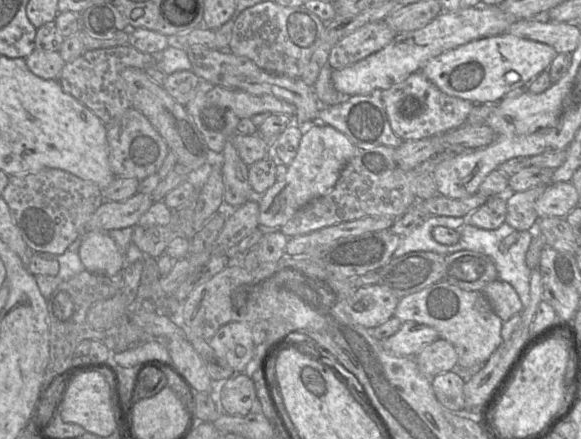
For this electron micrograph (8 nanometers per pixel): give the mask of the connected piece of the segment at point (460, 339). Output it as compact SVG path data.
M440 281L399 300L394 317L402 322L414 321L438 331L456 349L458 365L463 368L482 366L501 345L504 322L495 314L482 291L467 291Z

